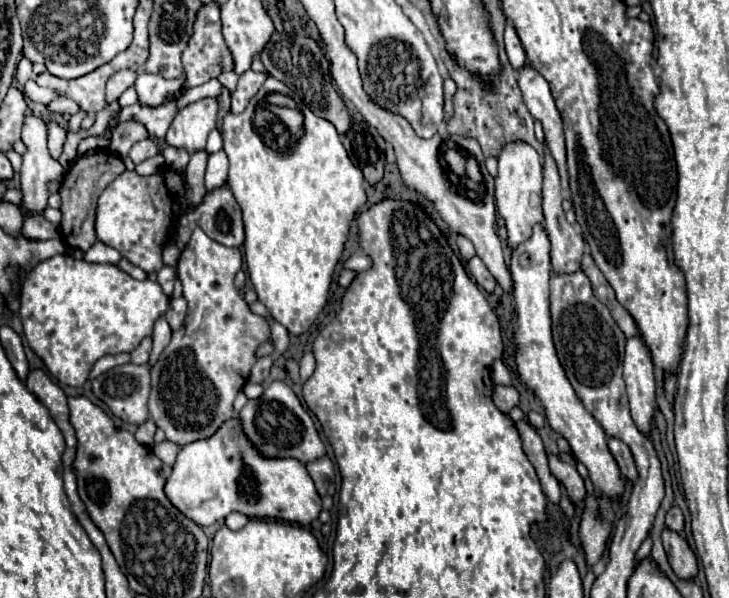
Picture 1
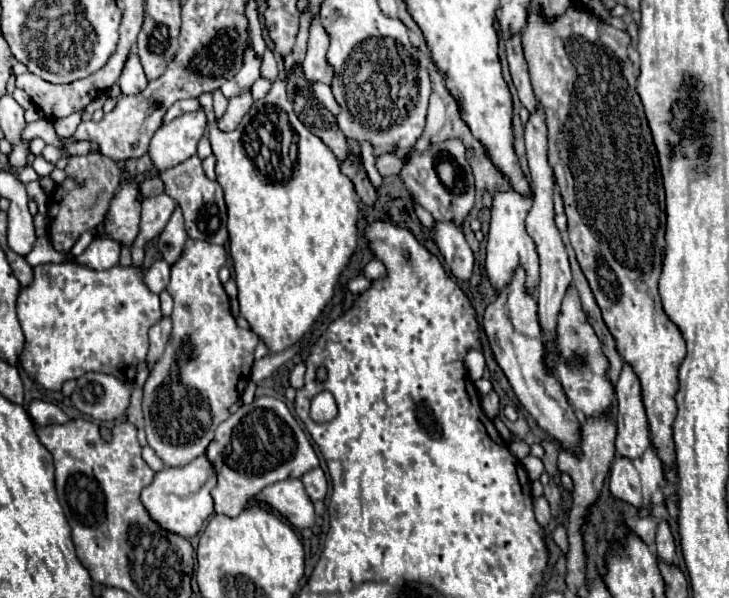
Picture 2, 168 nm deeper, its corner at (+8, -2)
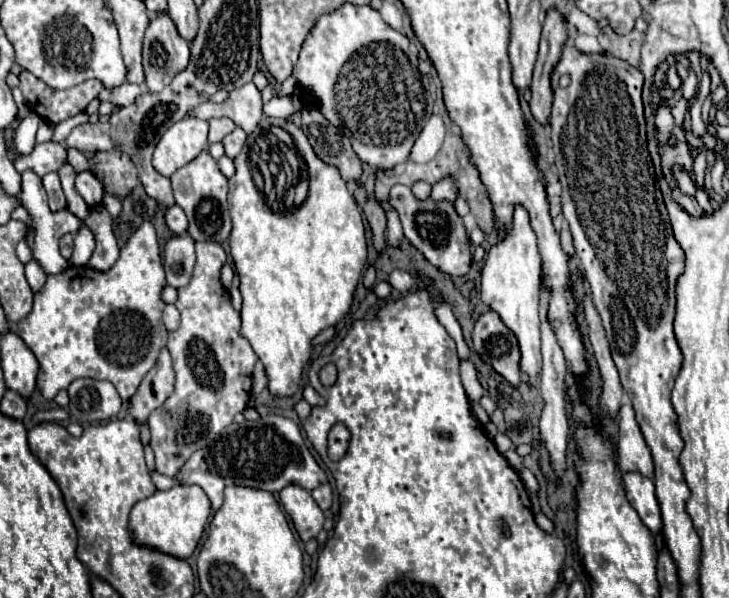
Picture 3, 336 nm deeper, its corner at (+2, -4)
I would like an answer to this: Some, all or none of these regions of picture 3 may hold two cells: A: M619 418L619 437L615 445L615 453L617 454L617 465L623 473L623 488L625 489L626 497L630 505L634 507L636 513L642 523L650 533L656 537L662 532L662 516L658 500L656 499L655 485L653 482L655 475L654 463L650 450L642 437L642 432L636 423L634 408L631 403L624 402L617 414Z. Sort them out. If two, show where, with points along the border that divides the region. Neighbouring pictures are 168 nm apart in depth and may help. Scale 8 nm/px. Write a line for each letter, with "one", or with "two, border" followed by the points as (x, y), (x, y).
A: two, border (623, 473), (636, 471), (652, 480)

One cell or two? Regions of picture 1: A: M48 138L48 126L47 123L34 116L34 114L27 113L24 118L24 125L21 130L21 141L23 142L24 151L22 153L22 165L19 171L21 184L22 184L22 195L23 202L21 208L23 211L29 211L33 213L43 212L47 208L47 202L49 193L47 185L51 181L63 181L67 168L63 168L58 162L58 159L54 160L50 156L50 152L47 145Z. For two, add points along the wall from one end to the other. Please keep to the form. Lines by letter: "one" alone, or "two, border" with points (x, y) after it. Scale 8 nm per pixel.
A: one

